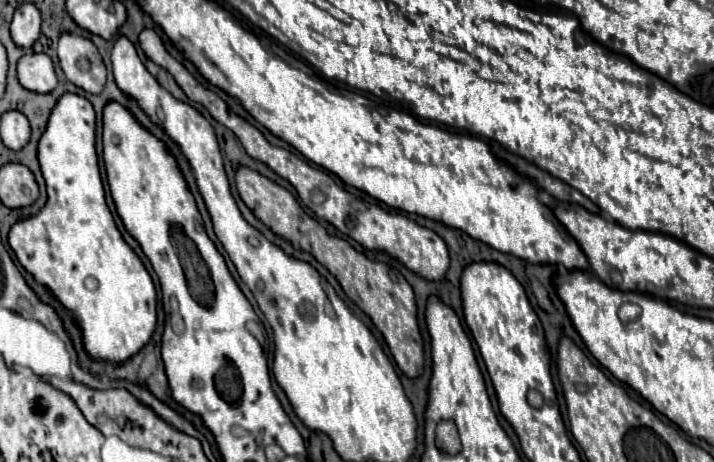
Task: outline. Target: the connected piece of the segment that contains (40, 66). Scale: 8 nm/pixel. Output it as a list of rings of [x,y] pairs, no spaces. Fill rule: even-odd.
[[[36,52],[20,58],[18,80],[30,92],[52,92],[58,86],[58,78],[50,56]]]

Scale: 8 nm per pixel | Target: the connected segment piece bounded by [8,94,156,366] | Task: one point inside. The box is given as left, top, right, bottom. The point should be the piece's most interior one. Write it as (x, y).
(72, 246)

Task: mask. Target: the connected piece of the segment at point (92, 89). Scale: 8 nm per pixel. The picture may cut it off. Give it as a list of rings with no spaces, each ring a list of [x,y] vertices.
[[[62,34],[58,42],[58,60],[66,78],[88,94],[100,94],[106,84],[106,66],[96,46],[74,34]]]

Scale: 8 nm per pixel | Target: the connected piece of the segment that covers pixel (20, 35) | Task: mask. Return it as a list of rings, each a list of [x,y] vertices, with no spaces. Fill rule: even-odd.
[[[22,4],[14,12],[10,34],[16,46],[32,48],[40,38],[40,12],[32,4]]]

